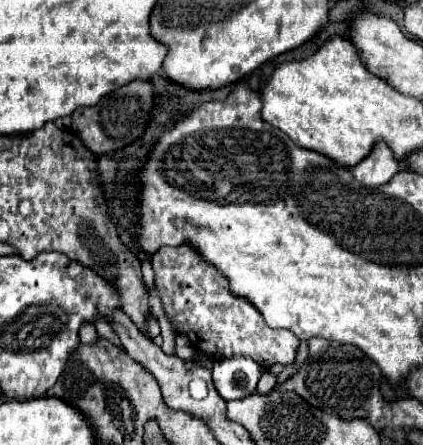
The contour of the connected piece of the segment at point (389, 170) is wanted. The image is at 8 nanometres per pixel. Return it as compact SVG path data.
M374 144L372 152L352 168L352 174L366 186L386 184L400 170L400 162L396 162L394 152L388 144Z

